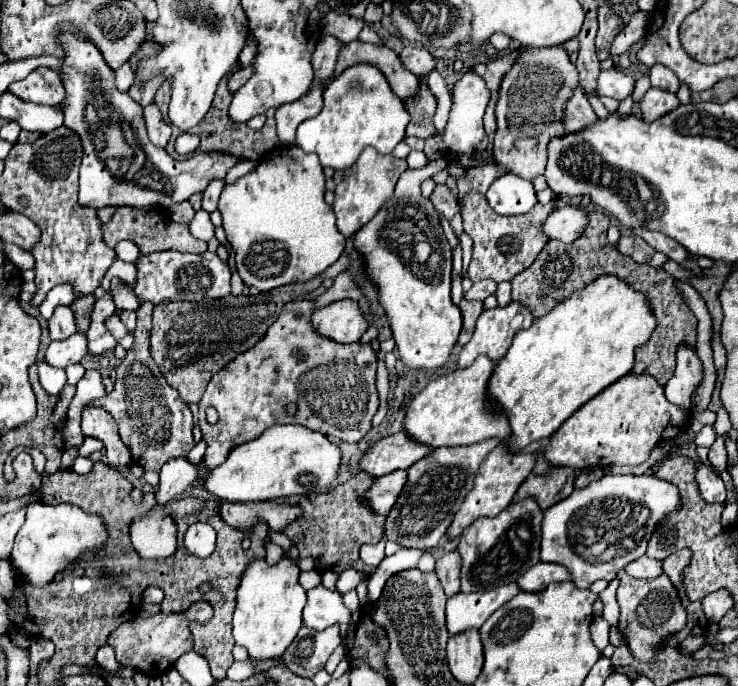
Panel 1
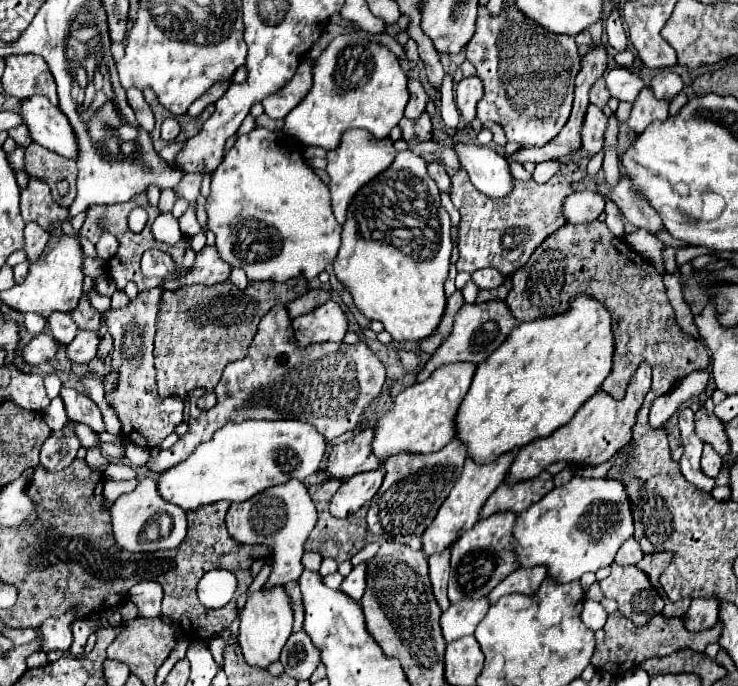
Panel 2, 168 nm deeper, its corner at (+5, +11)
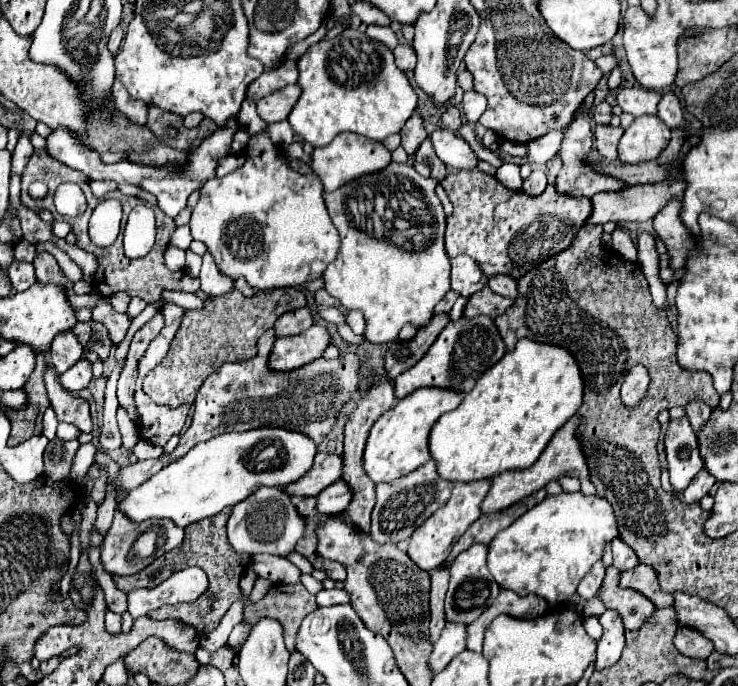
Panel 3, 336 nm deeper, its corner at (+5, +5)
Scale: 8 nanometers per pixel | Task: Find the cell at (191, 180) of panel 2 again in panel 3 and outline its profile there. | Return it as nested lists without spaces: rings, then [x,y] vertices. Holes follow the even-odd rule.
[[[144,178],[138,186],[150,194],[156,196],[158,200],[158,208],[174,218],[184,206],[186,206],[186,200],[188,196],[198,190],[200,182],[196,180],[190,180],[190,178],[162,178],[162,180],[156,180],[156,178]]]

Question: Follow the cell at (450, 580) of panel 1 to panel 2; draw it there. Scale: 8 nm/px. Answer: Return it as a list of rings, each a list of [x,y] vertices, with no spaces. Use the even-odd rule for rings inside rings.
[[[446,548],[444,552],[432,554],[428,558],[430,564],[430,580],[432,580],[432,588],[434,588],[434,596],[440,604],[442,610],[446,610],[450,606],[450,600],[446,596],[448,590],[448,574],[450,574],[450,550]]]

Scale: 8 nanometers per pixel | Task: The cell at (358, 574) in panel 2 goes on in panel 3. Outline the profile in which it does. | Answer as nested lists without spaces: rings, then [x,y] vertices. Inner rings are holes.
[[[320,590],[316,594],[316,602],[318,606],[334,606],[334,604],[346,604],[350,602],[350,596],[346,594],[346,590]]]

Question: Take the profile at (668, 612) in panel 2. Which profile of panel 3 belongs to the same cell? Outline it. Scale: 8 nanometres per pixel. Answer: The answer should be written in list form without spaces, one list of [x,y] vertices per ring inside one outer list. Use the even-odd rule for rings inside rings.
[[[634,566],[632,570],[622,572],[620,576],[620,586],[622,588],[632,588],[640,594],[644,594],[648,600],[652,600],[652,604],[656,608],[666,608],[672,606],[672,594],[660,590],[658,580],[654,578],[654,570],[650,570],[650,566]]]

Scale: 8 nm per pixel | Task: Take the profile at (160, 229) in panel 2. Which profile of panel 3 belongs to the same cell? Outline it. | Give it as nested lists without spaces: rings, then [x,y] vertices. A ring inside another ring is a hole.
[[[168,246],[168,248],[166,248],[166,252],[164,252],[166,266],[168,266],[172,272],[184,270],[184,256],[186,256],[186,252],[184,252],[184,250],[174,248],[174,246]]]

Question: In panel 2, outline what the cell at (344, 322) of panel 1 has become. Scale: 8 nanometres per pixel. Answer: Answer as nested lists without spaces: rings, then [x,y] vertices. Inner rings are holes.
[[[328,300],[316,310],[292,320],[294,338],[298,344],[314,342],[342,342],[348,330],[348,318],[338,302]]]

